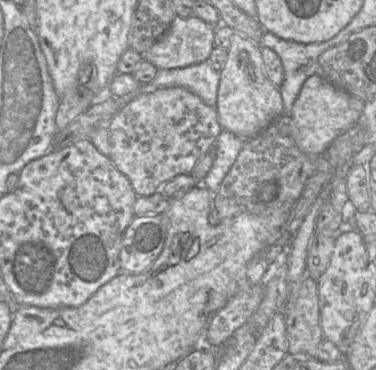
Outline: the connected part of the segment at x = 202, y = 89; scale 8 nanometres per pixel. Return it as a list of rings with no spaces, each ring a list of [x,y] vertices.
[[[208,59],[202,63],[173,69],[158,70],[154,79],[132,94],[118,96],[126,103],[140,94],[151,93],[158,89],[183,87],[197,95],[205,104],[215,107],[220,81],[220,71],[215,70]]]

